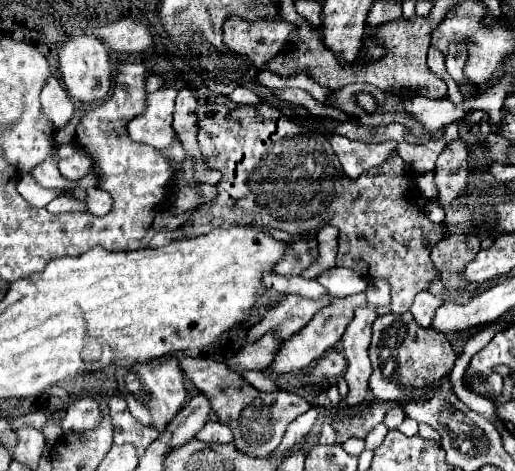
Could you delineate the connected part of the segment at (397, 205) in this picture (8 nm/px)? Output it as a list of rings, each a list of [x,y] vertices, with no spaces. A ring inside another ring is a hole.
[[[261,103],[261,107],[237,107],[229,111],[229,117],[219,117],[219,113],[197,113],[197,129],[197,143],[205,165],[219,171],[223,177],[215,185],[217,197],[191,209],[189,221],[179,227],[187,237],[197,237],[209,233],[213,227],[229,227],[233,223],[257,223],[259,227],[283,229],[291,235],[317,233],[323,223],[333,223],[339,227],[341,237],[337,253],[339,267],[351,267],[363,277],[387,277],[391,283],[393,313],[409,311],[413,297],[427,289],[429,281],[437,279],[429,253],[443,239],[441,225],[425,217],[419,205],[419,191],[413,183],[415,171],[407,167],[397,153],[381,167],[365,171],[357,181],[349,181],[325,135],[309,131],[269,103]]]

